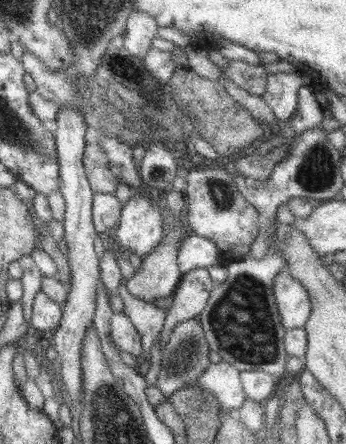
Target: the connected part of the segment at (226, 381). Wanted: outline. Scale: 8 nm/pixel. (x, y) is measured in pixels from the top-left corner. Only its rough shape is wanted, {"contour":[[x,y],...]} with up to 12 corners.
{"contour":[[220,361],[193,380],[223,409],[236,411],[246,395],[239,372]]}

